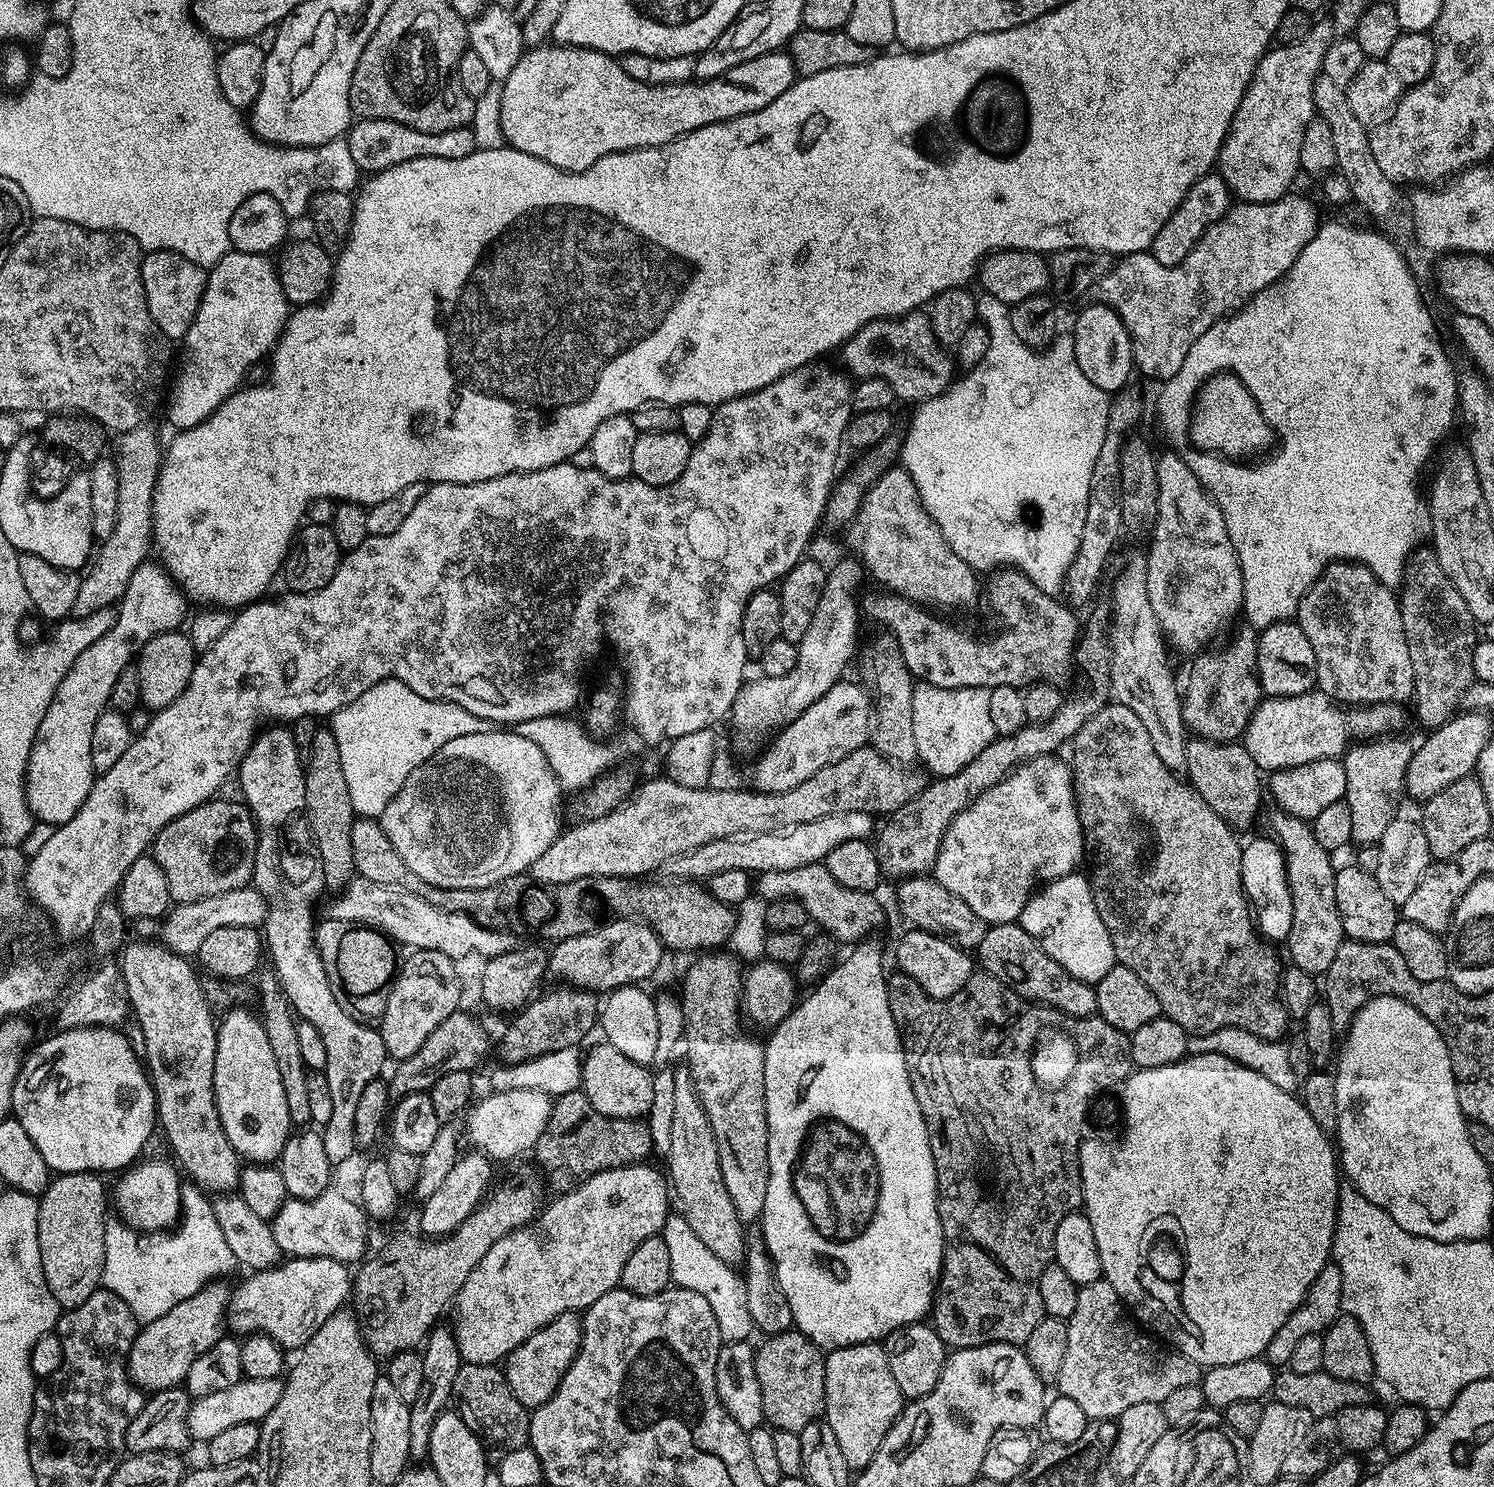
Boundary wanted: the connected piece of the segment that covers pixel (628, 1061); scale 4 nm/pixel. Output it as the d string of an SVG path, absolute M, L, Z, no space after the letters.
M599 1042L593 1046L583 1057L580 1065L580 1088L586 1098L589 1099L590 1106L599 1114L618 1118L619 1120L640 1120L647 1117L650 1110L650 1102L654 1102L654 1072L647 1064L634 1062L622 1048L615 1048L606 1042Z

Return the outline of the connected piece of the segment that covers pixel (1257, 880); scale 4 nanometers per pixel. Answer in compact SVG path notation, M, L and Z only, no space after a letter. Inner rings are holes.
M1256 838L1241 849L1242 882L1244 894L1253 911L1254 923L1259 935L1270 942L1287 941L1290 926L1294 922L1294 902L1288 885L1288 871L1284 852L1275 839Z

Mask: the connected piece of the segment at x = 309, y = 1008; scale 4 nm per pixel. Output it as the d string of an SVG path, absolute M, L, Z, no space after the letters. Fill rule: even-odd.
M265 727L252 741L238 769L240 792L244 795L242 800L252 813L256 826L256 853L251 887L257 888L268 901L268 916L262 925L262 940L266 945L267 959L268 956L272 959L271 971L276 973L276 981L292 1003L293 1013L300 1020L310 1022L310 1026L314 1026L314 1030L322 1034L322 1042L326 1046L326 1066L323 1073L330 1090L330 1103L334 1107L331 1108L330 1122L322 1125L322 1135L326 1146L326 1158L330 1158L333 1166L340 1166L351 1158L352 1152L357 1151L354 1113L358 1111L358 1097L362 1095L362 1090L366 1090L366 1086L370 1086L372 1080L381 1075L384 1060L389 1059L389 1054L379 1031L371 1023L350 1018L350 1014L346 1014L346 1010L338 1006L334 990L330 990L330 978L326 978L326 966L322 966L322 958L316 949L316 924L314 919L312 920L312 903L319 898L320 892L325 891L325 886L322 862L316 856L312 831L308 829L308 817L304 814L306 782L302 749L294 742L291 727L268 727Z

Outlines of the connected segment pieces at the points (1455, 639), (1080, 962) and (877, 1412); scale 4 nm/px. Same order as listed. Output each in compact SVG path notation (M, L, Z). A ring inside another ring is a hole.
M1428 546L1417 548L1408 557L1404 579L1398 585L1398 599L1402 626L1406 630L1406 642L1410 646L1410 662L1414 666L1412 687L1414 701L1416 700L1416 716L1425 724L1425 729L1441 728L1461 707L1466 690L1474 682L1474 646L1478 643L1478 621L1472 617L1462 594L1458 594L1450 578L1446 578L1435 552Z
M1073 874L1057 880L1049 880L1032 893L1018 921L1022 930L1037 940L1046 954L1074 978L1095 986L1118 961L1114 954L1114 942L1110 942L1110 930L1098 914L1092 897L1092 885L1087 875Z
M879 1343L855 1344L831 1349L824 1357L823 1419L834 1430L842 1458L850 1470L865 1468L874 1458L882 1438L900 1417L906 1401L890 1374L888 1355Z

